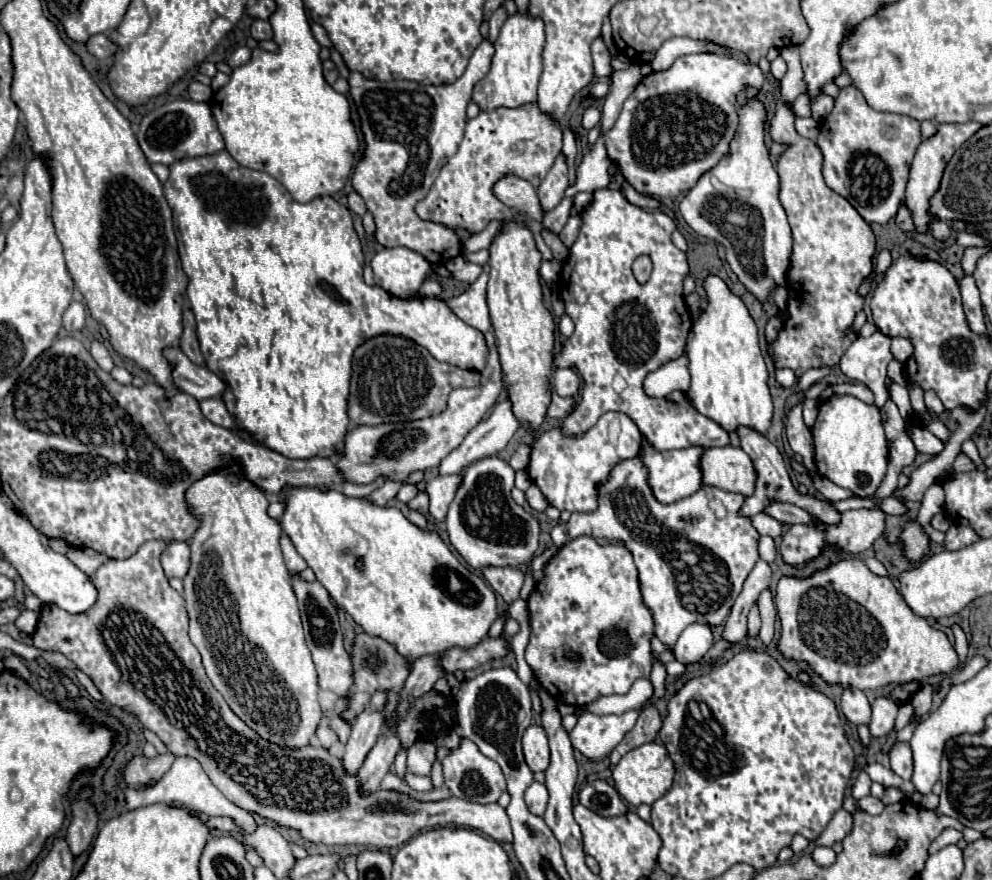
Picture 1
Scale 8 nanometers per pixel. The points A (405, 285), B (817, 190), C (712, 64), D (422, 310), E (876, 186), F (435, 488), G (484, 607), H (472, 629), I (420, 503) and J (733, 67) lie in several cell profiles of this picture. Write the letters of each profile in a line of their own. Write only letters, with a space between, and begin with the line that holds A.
A
B
C J
D
E
F
G H
I

